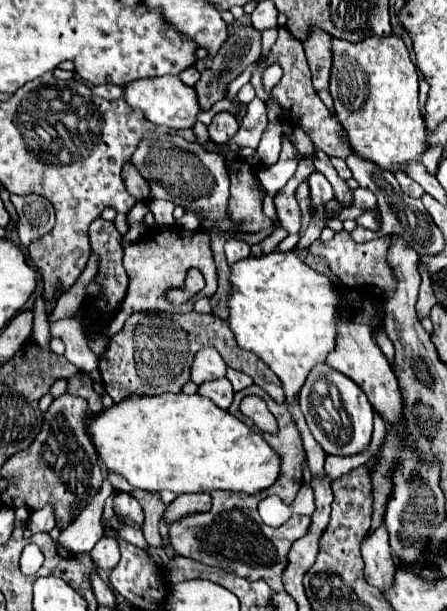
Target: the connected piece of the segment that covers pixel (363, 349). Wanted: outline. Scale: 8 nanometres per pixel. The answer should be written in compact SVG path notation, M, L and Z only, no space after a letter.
M344 319L344 323L340 323L340 339L336 339L336 351L332 351L332 355L328 355L326 363L362 387L362 391L368 395L372 407L384 417L386 425L402 429L402 423L400 423L402 421L402 415L400 415L402 413L402 409L400 409L402 395L400 395L396 377L392 373L388 359L376 345L372 331L366 323L348 323L348 319Z

